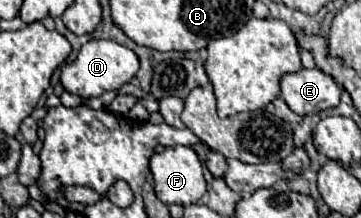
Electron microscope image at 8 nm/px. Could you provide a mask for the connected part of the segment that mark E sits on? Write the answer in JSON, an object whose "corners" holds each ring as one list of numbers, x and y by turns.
{"corners":[[302,69,284,75,280,81,286,105,298,115,312,115,340,103,342,87,320,69]]}

